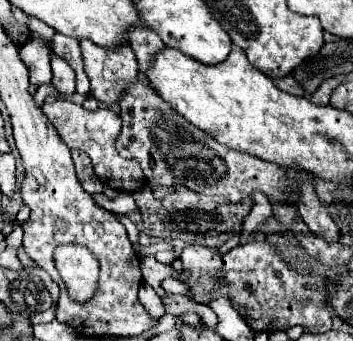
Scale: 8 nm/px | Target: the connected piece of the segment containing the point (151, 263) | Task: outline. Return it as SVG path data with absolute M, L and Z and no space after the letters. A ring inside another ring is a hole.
M153 255L141 257L141 273L143 273L143 281L149 283L149 285L161 295L161 298L165 297L167 294L161 289L161 281L163 281L165 277L171 277L173 271L175 271L175 269L173 269L171 265L161 265L161 263L157 263Z

